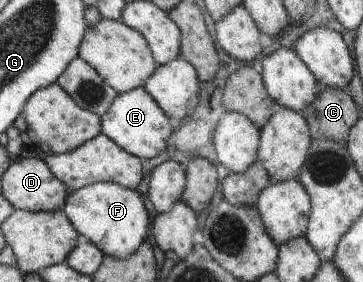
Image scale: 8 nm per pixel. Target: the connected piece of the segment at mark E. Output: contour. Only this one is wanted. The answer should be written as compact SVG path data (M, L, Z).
M145 87L117 94L112 106L104 112L104 116L101 116L102 134L128 154L144 160L156 158L160 152L164 152L174 127L175 124L164 114L150 93L146 92Z

